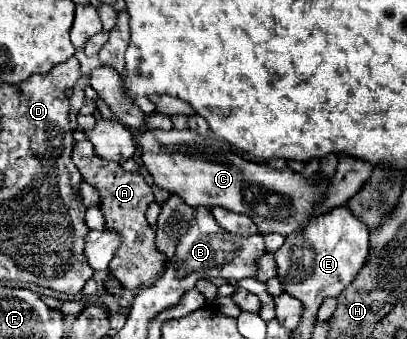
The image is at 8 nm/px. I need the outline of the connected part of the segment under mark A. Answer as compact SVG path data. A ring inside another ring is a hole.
M79 140L73 150L73 162L83 174L85 182L95 186L101 192L101 206L109 224L109 230L115 230L121 234L121 248L117 250L115 258L109 264L111 274L125 286L125 288L139 288L149 284L153 278L157 278L165 266L167 256L155 248L155 232L145 220L145 210L153 202L153 192L147 186L145 178L135 172L127 172L121 168L119 162L103 160L95 154L95 148L89 140Z

